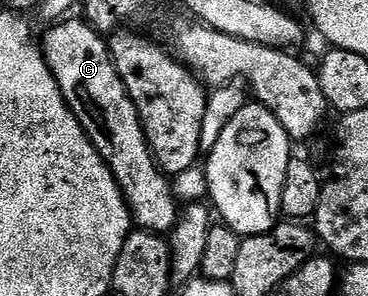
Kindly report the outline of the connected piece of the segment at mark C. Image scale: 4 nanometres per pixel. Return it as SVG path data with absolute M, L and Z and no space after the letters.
M77 17L66 18L64 21L57 21L52 24L53 27L45 35L45 43L43 39L43 50L45 52L45 60L47 65L51 69L51 73L55 77L55 81L59 85L59 89L63 93L63 97L67 101L67 105L71 109L71 113L75 113L75 117L79 121L79 125L83 125L83 129L87 133L87 137L95 145L95 149L103 156L105 163L111 169L111 173L115 177L115 181L119 185L119 189L125 195L125 202L129 204L131 208L131 214L135 220L136 226L138 228L147 231L156 231L158 233L168 233L173 230L173 226L177 224L179 218L179 200L173 192L173 184L171 182L170 176L166 175L160 167L157 166L157 162L153 159L153 154L149 152L149 143L145 139L145 131L141 127L141 118L139 113L135 109L135 105L131 101L131 97L127 93L127 89L123 85L123 81L119 77L119 73L115 69L113 64L113 55L109 52L109 44L107 42L106 36L102 35L101 32L96 31L92 25L85 22L84 18Z

